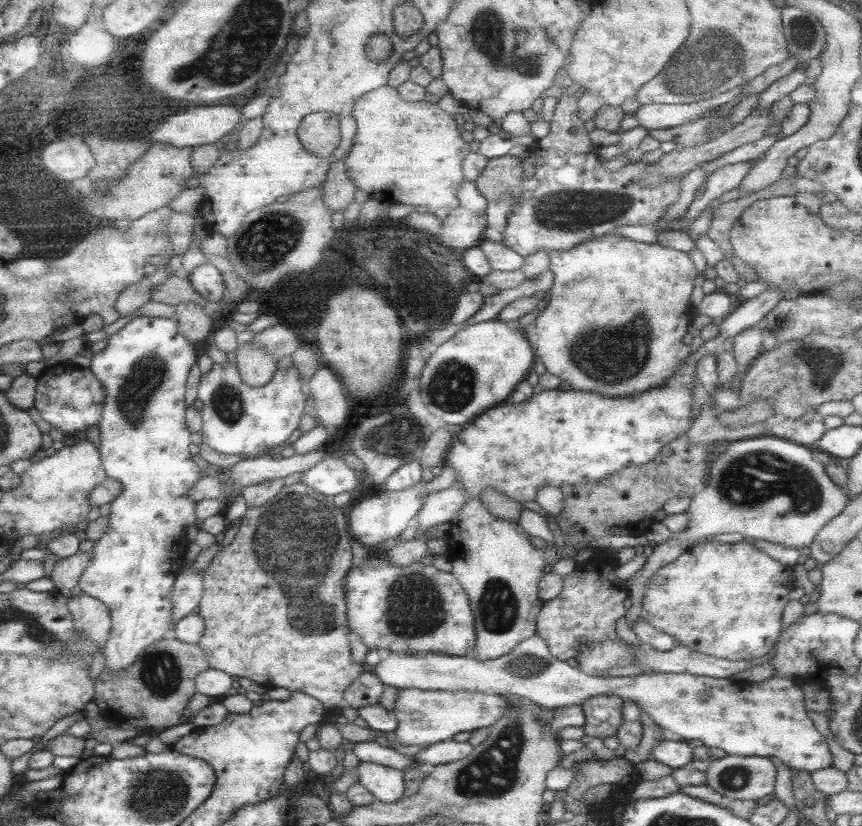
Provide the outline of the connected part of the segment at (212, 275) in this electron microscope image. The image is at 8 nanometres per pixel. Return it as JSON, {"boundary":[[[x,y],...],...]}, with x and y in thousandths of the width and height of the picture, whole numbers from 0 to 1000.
{"boundary":[[[242,318],[231,320],[218,331],[222,349],[240,366],[254,367],[260,358],[260,341],[254,328]]]}

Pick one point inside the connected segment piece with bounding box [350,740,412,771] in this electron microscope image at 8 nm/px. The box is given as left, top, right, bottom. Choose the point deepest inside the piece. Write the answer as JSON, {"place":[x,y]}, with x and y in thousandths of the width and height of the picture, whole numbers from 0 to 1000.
{"place":[434,910]}

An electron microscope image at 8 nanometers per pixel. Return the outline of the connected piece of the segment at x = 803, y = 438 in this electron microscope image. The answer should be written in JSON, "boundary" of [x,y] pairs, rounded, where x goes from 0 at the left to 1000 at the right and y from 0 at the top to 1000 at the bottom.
{"boundary":[[[932,506],[920,508],[893,507],[889,510],[887,518],[890,523],[894,523],[894,528],[904,528],[904,531],[941,542],[944,542],[958,521],[950,507],[947,510],[932,510]]]}

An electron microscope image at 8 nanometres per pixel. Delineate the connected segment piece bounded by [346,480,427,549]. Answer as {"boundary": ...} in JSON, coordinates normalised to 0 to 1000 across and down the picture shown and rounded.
{"boundary":[[[486,582],[474,591],[468,591],[461,596],[449,594],[434,600],[428,600],[423,605],[416,605],[414,610],[407,613],[403,620],[404,646],[414,656],[419,656],[426,665],[435,665],[445,654],[459,651],[470,639],[470,636],[478,632],[491,610],[490,594],[495,582]]]}

